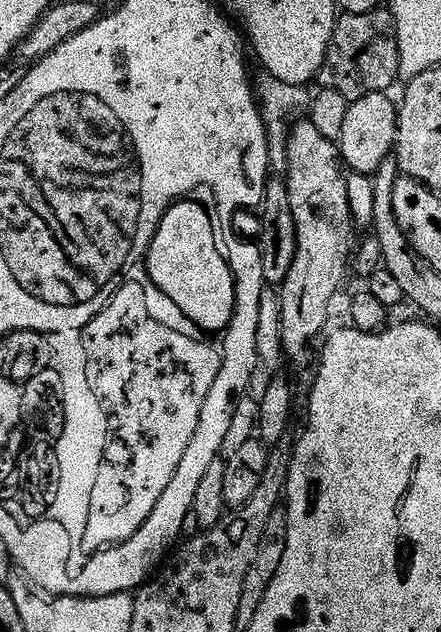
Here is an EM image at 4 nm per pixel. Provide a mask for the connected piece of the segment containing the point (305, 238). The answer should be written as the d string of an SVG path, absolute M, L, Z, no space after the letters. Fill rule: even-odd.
M310 119L297 120L292 127L288 144L288 171L286 174L288 198L296 224L296 254L290 263L290 271L284 284L279 286L278 294L282 303L282 347L285 358L304 369L313 364L312 340L324 329L328 321L328 308L336 297L336 292L344 285L344 276L350 273L350 262L354 257L358 228L352 221L350 202L347 198L347 176L342 164L340 147L337 142L326 139Z

